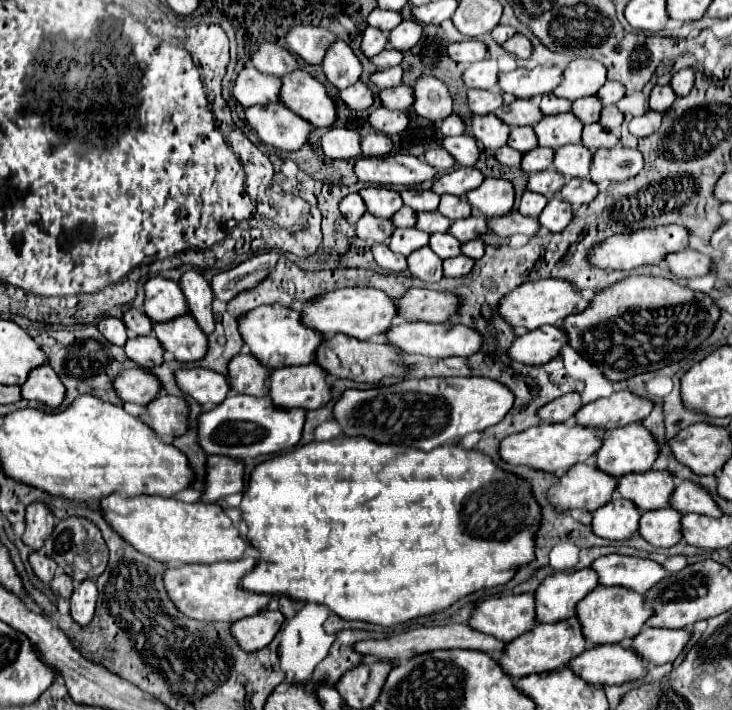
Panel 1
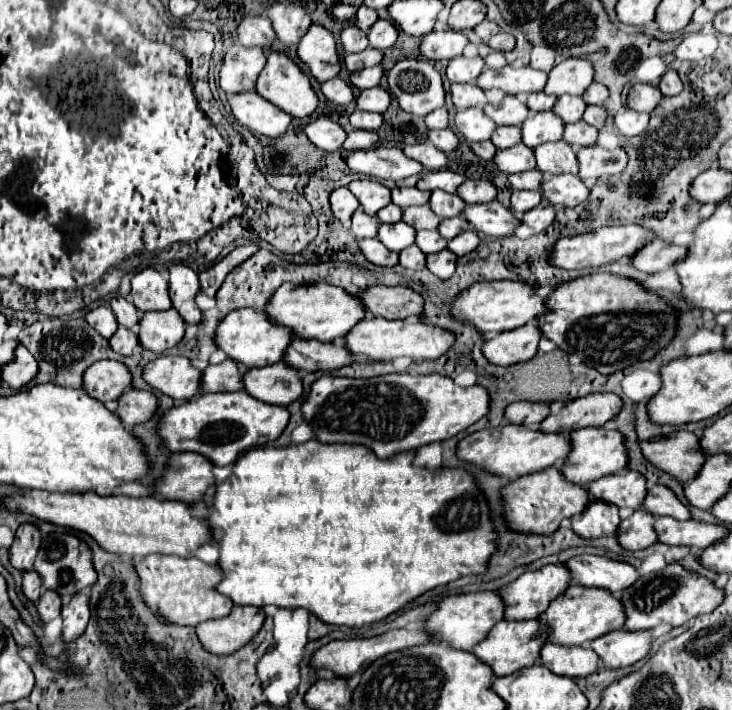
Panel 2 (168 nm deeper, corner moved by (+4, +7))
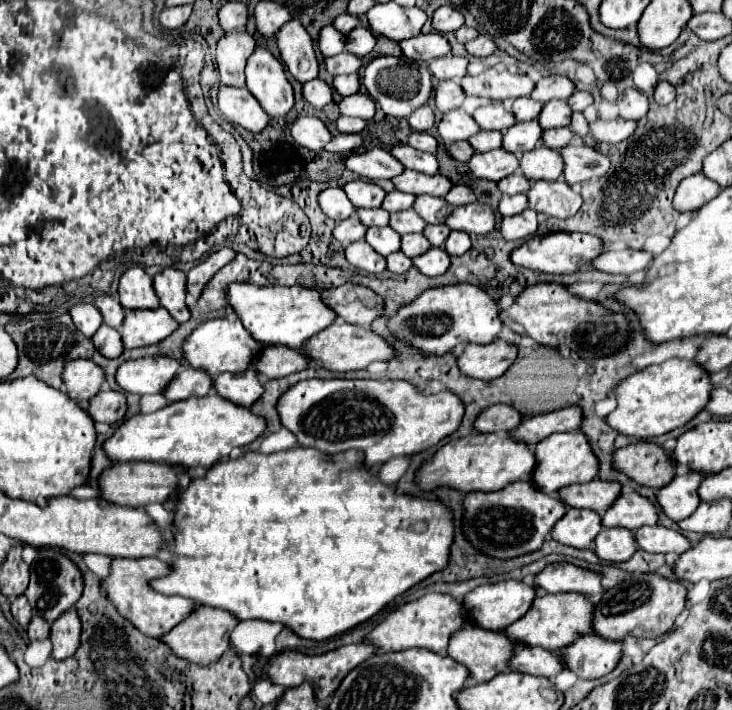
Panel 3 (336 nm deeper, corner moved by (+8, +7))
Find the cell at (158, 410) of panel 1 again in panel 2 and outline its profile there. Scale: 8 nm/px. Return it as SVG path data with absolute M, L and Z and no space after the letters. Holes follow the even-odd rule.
M132 388L118 398L116 416L122 420L124 428L132 428L136 424L150 420L156 412L156 406L158 406L158 400L152 392Z

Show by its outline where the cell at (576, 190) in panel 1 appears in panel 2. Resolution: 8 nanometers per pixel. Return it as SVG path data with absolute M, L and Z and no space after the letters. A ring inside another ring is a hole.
M560 174L542 182L542 198L548 200L552 206L574 208L588 200L588 194L590 190L574 174Z

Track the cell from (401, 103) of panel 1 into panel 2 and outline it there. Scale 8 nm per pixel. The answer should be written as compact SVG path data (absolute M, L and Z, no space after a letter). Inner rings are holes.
M380 86L362 90L360 96L356 98L356 108L358 108L358 110L364 110L364 112L378 112L378 114L384 114L386 108L388 108L388 104L390 104L388 90L380 88Z

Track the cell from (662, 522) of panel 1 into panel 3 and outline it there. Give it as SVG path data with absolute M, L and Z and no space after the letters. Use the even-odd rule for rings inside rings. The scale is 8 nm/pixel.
M602 528L594 540L594 550L602 560L624 562L638 550L632 536L634 532L628 532L626 528Z

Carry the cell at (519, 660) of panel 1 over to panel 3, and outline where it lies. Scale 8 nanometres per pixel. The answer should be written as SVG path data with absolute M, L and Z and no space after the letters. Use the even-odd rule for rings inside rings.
M470 622L450 638L448 656L468 666L472 680L488 682L508 670L514 646L506 632L484 630Z

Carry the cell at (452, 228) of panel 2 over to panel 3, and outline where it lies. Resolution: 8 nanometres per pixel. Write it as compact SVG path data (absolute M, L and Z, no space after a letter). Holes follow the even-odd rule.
M440 224L440 226L428 226L424 228L424 236L430 240L432 246L442 246L446 242L450 234L450 228L446 224Z

